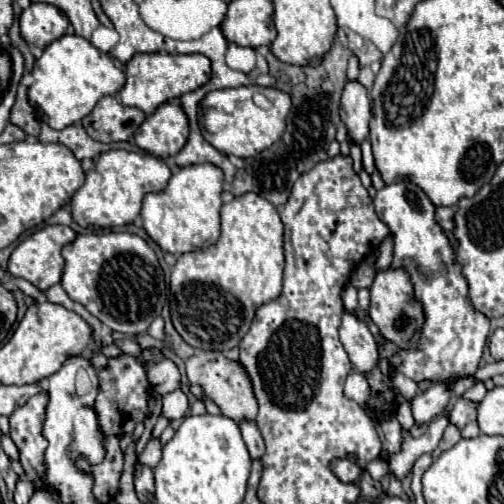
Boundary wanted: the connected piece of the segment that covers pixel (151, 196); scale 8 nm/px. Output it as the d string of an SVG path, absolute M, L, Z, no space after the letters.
M211 164L181 168L171 176L167 188L145 194L141 208L145 232L163 252L171 252L173 256L215 244L219 238L219 210L223 204L221 190L223 172L219 172L219 168L211 168Z

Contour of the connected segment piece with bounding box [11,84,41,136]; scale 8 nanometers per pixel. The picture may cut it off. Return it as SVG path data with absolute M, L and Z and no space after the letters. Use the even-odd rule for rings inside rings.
M21 84L19 90L17 90L17 100L15 100L15 106L11 108L11 122L15 126L19 126L25 134L31 134L31 136L39 136L39 120L35 116L35 110L29 106L27 102L27 88Z

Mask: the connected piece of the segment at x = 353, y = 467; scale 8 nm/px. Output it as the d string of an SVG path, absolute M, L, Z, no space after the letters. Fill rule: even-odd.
M333 458L331 460L331 472L345 484L357 484L363 476L363 468L355 462L349 462L347 458Z

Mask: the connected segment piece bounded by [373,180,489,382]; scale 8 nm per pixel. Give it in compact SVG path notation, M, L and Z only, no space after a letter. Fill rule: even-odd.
M411 180L387 184L377 190L373 200L377 216L389 226L395 236L393 268L405 268L415 286L415 298L425 308L425 324L417 350L401 350L391 358L391 364L407 378L447 380L471 376L481 360L489 334L489 318L477 312L467 296L467 282L459 272L453 246L445 232L435 222L435 206L429 196Z

